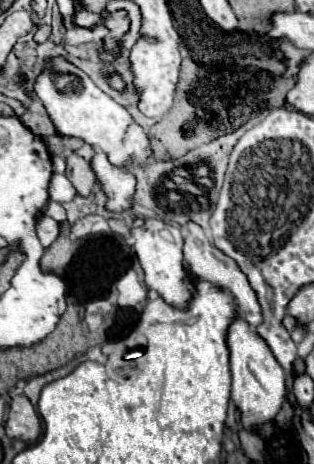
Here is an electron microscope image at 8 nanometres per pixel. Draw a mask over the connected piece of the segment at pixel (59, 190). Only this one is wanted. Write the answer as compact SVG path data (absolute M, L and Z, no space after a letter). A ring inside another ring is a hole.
M54 174L50 182L50 198L56 202L70 202L74 198L74 188L70 182L66 182L64 174Z

